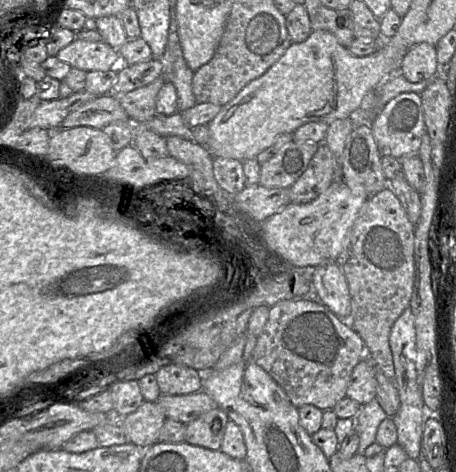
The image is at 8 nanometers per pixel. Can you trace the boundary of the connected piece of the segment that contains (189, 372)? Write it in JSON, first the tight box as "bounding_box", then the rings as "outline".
{"bounding_box":[155,365,204,395],"outline":[[[185,365],[163,366],[155,377],[164,395],[186,395],[203,390],[204,374]]]}

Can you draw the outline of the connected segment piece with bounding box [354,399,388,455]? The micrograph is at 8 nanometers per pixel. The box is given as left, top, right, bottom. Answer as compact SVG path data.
M376 399L361 406L355 419L354 431L359 437L356 453L364 455L368 446L376 443L376 433L380 423L387 418L387 414Z

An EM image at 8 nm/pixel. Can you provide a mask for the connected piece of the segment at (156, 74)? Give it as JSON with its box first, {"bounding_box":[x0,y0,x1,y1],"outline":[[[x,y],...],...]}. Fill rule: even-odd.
{"bounding_box":[109,58,163,94],"outline":[[[157,58],[133,65],[120,64],[117,68],[117,79],[112,93],[109,94],[128,93],[152,83],[163,74],[163,65],[161,60]]]}

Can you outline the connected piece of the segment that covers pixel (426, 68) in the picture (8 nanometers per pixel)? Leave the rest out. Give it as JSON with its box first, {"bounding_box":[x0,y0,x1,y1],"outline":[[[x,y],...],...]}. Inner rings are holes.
{"bounding_box":[398,42,437,83],"outline":[[[423,42],[408,50],[398,73],[401,73],[409,82],[419,83],[434,78],[437,70],[436,45]]]}

